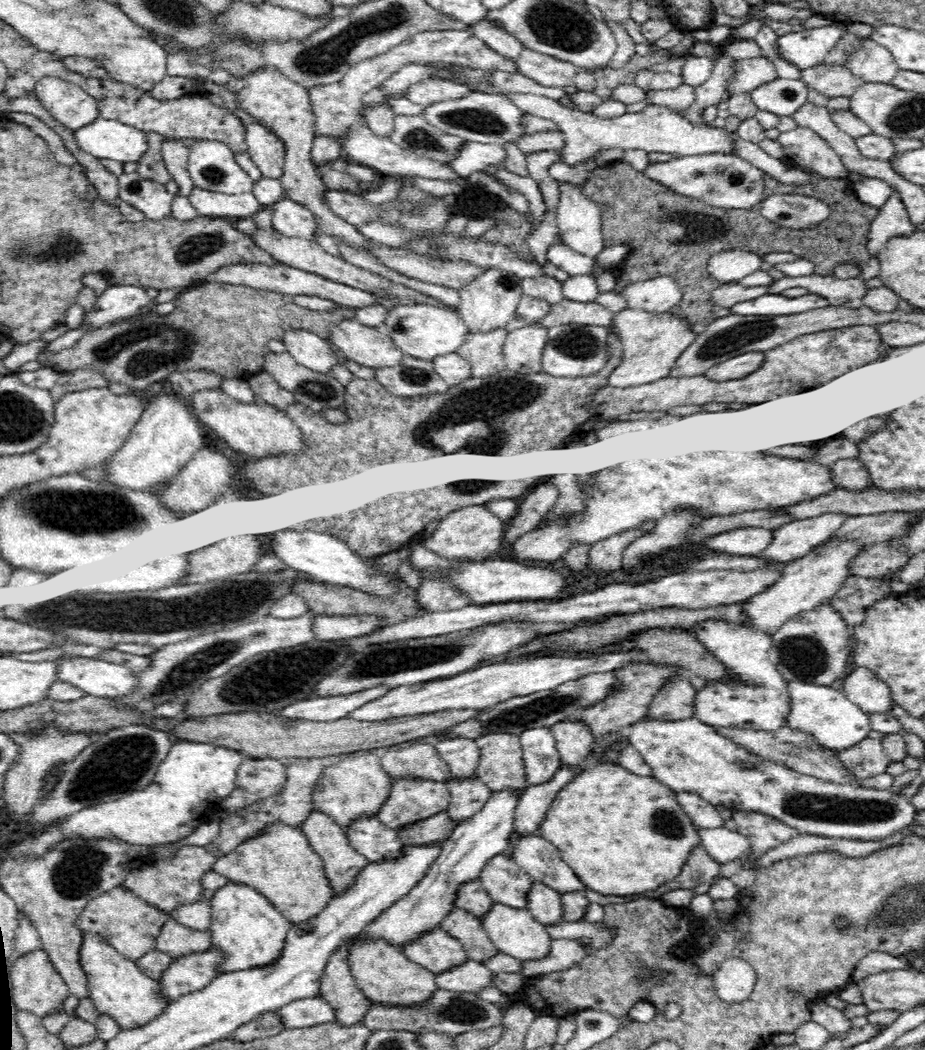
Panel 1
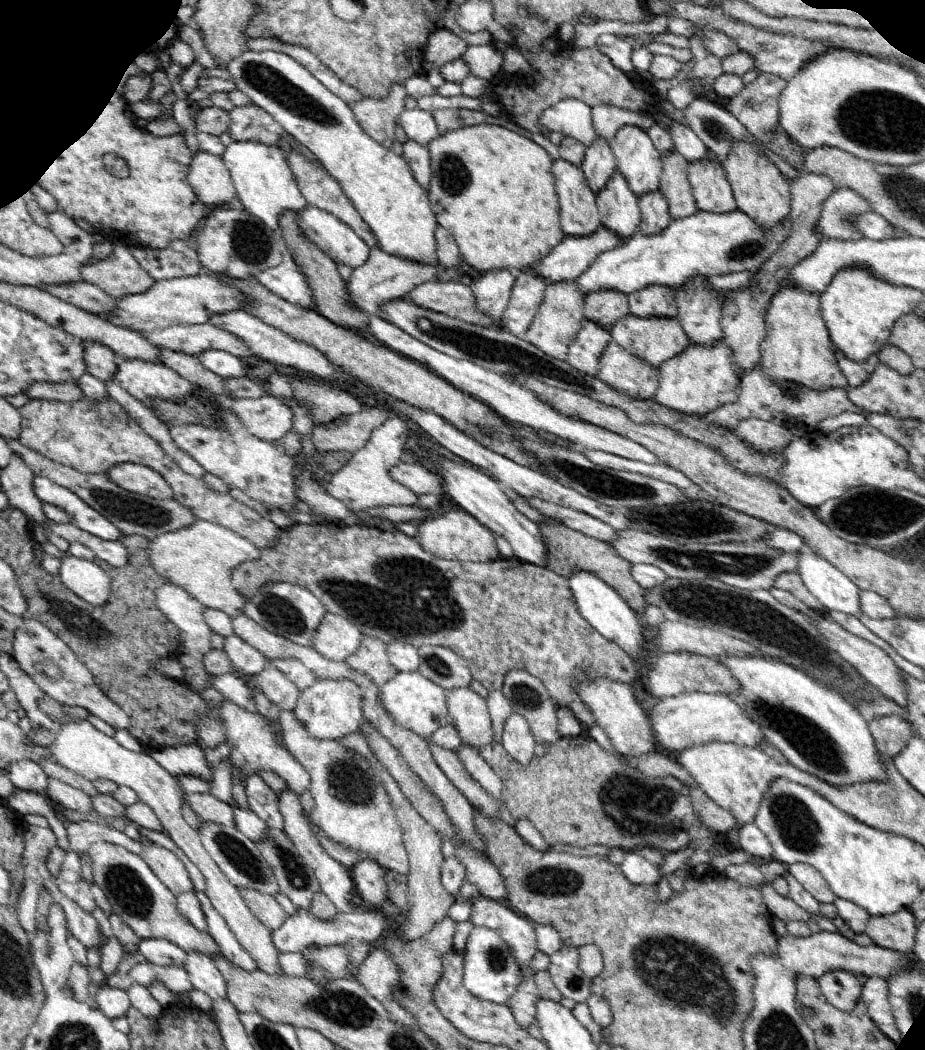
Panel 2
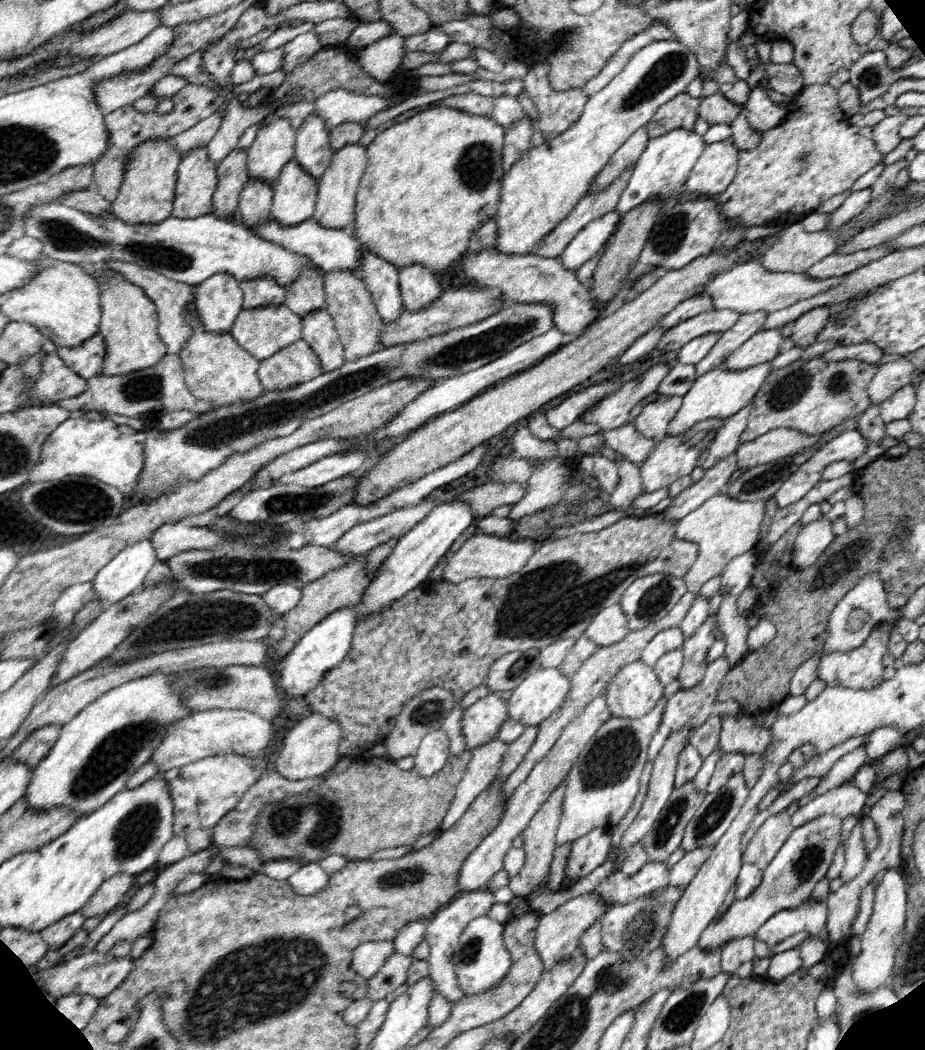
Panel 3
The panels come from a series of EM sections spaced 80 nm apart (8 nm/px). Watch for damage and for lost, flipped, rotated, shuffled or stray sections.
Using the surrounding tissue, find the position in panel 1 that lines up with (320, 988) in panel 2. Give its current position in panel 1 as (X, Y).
(343, 63)

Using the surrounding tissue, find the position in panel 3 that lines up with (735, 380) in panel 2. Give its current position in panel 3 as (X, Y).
(193, 377)

